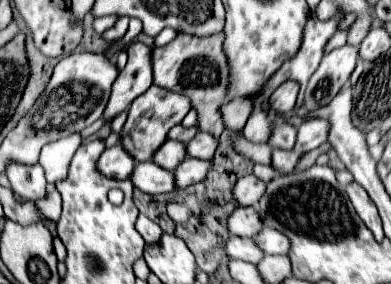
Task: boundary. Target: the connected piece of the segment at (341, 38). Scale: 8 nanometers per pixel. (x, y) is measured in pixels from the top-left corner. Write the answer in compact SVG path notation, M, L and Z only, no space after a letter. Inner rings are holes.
M348 29L346 30L338 30L331 40L327 43L327 46L325 47L324 53L327 54L331 52L335 48L339 48L341 46L344 46L347 42L347 35L348 35Z

